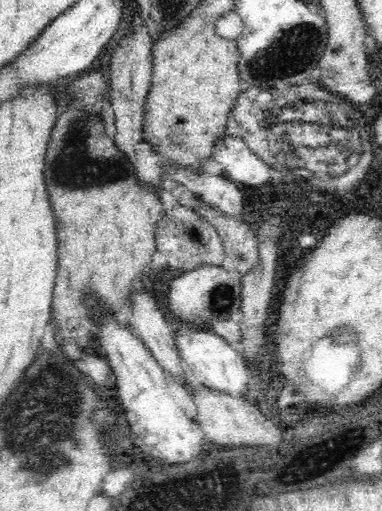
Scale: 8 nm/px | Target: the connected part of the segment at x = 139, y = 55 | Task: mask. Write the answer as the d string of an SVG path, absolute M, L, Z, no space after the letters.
M144 19L141 23L133 23L132 34L124 37L113 53L109 73L109 89L111 89L111 103L115 114L116 133L114 136L117 145L130 156L135 166L139 168L139 176L145 182L159 186L158 177L163 172L160 165L163 156L157 152L157 148L153 146L153 142L147 139L147 134L145 134L147 103L149 103L154 81L153 49L154 44L147 33Z

